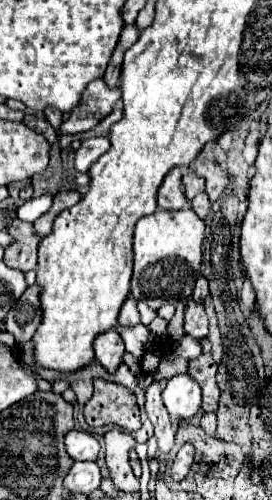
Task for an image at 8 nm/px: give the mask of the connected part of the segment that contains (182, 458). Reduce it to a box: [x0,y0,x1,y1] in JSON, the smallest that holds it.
[171,442,193,482]

